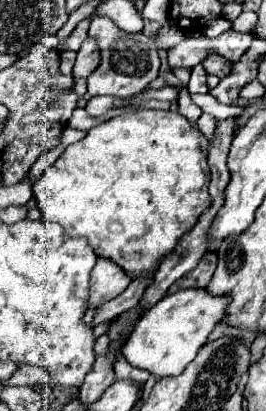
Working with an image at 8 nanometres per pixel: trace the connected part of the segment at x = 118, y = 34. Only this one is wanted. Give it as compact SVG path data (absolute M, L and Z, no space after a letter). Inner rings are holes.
M92 18L90 30L94 38L98 40L100 52L102 52L102 64L88 76L88 94L90 96L118 96L118 98L130 98L142 90L148 88L148 84L158 76L160 70L160 56L154 46L154 42L138 32L138 34L126 34L122 32L110 18Z

